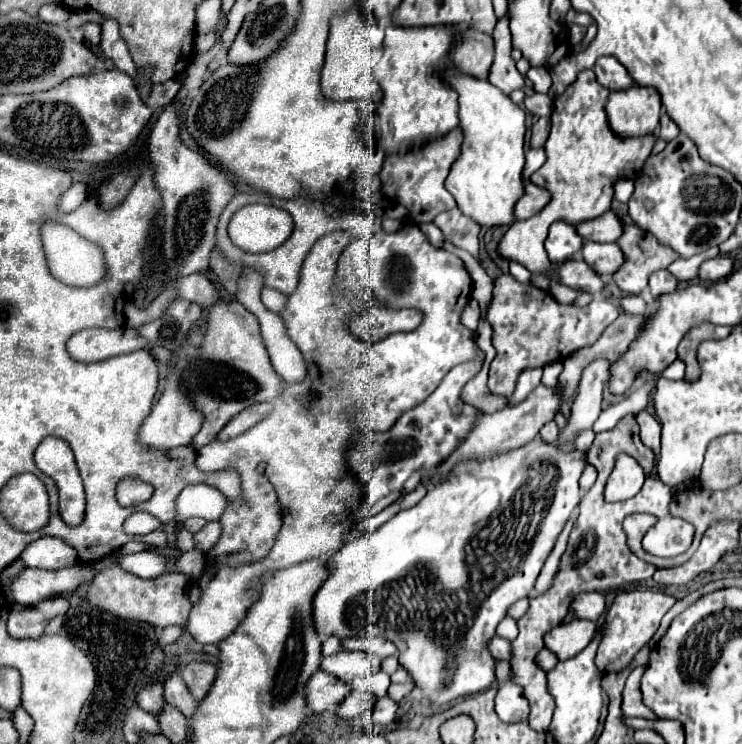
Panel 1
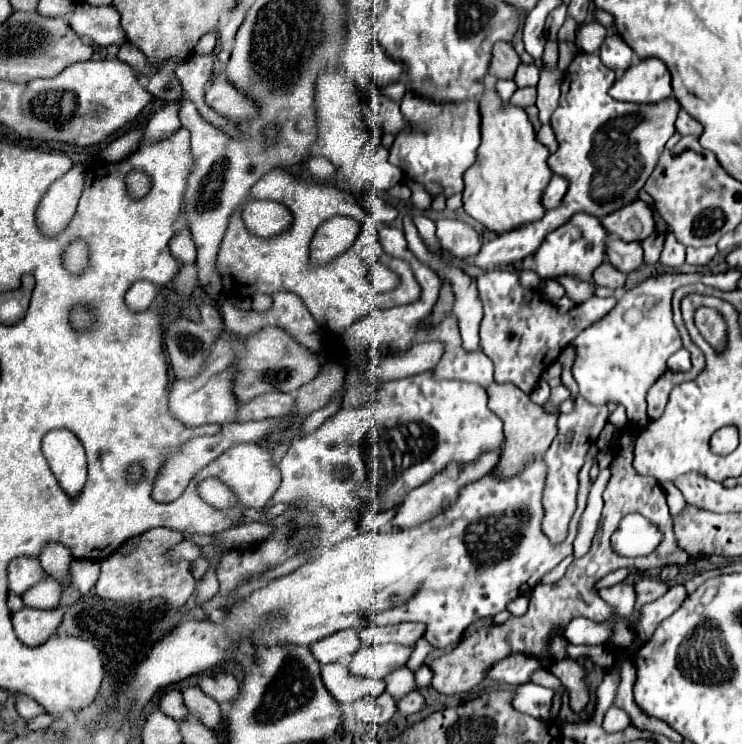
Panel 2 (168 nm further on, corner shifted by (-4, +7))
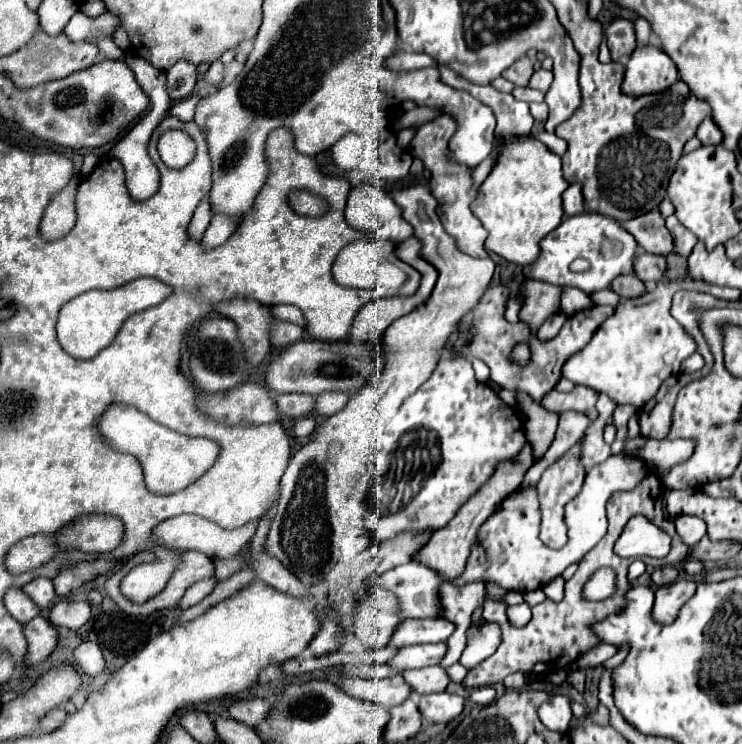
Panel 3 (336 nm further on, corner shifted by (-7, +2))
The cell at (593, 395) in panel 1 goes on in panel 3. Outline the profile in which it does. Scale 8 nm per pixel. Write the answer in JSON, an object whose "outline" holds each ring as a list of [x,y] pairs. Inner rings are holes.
{"outline":[[[581,438],[577,444],[573,444],[565,454],[561,454],[541,476],[541,480],[537,482],[537,492],[539,492],[539,502],[541,502],[541,540],[543,544],[547,544],[549,548],[563,548],[563,544],[567,544],[567,524],[563,524],[563,512],[565,506],[579,494],[579,488],[583,488],[583,480],[585,480],[585,468],[581,462],[583,456],[583,440]]]}

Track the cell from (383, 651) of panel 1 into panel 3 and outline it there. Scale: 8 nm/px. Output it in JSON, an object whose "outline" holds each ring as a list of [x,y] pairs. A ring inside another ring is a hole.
{"outline":[[[423,618],[423,620],[403,620],[391,636],[387,648],[403,648],[409,644],[435,644],[445,642],[455,626],[447,618]]]}

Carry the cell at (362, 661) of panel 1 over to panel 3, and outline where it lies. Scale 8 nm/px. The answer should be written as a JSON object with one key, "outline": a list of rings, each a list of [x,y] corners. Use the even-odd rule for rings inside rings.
{"outline":[[[445,642],[439,644],[419,644],[419,646],[407,646],[397,650],[397,654],[387,662],[389,668],[397,670],[397,672],[405,672],[405,670],[415,670],[415,668],[423,668],[423,666],[433,666],[439,664],[439,660],[445,654]]]}

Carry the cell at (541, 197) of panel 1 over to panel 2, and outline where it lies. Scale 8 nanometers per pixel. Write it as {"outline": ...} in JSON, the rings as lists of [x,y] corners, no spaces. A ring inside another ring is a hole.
{"outline":[[[554,175],[552,181],[548,183],[546,191],[544,191],[544,207],[548,207],[548,209],[558,207],[562,203],[566,191],[568,191],[568,179],[564,179],[560,175]]]}

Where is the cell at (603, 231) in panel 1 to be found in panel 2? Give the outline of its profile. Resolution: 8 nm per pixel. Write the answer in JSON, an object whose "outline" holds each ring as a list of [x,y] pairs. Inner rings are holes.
{"outline":[[[644,201],[630,203],[620,211],[606,215],[602,223],[604,227],[608,227],[608,233],[614,233],[618,239],[624,241],[644,241],[656,231],[654,209],[648,207]]]}

